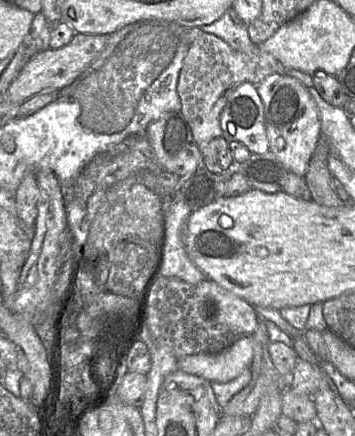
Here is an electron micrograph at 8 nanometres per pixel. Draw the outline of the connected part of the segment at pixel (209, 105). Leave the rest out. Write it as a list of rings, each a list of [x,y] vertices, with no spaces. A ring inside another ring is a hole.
[[[202,33],[187,49],[179,74],[177,93],[181,100],[181,112],[184,115],[197,145],[202,149],[210,140],[223,136],[220,117],[229,95],[241,84],[259,84],[273,74],[284,74],[287,70],[274,56],[259,45],[252,44],[243,51],[234,50],[214,34]]]

